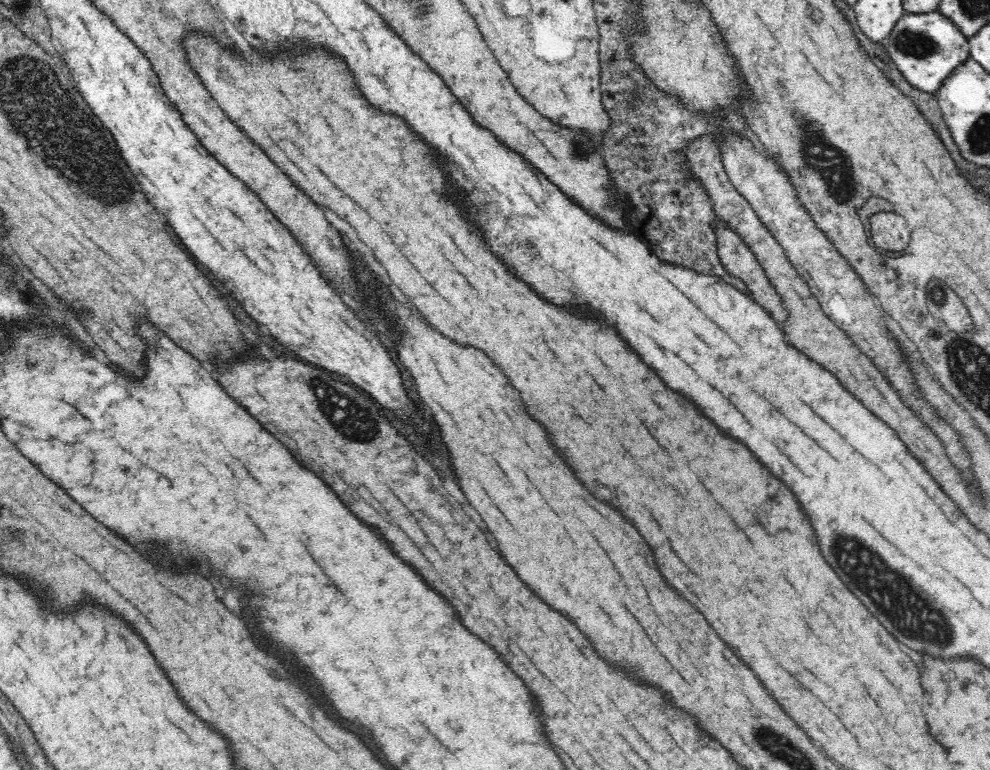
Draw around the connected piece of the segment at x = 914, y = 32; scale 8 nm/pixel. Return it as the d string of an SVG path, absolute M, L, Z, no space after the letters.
M938 11L926 14L904 13L887 39L888 54L896 62L896 68L918 90L935 93L955 68L964 64L970 56L969 39L949 18Z

